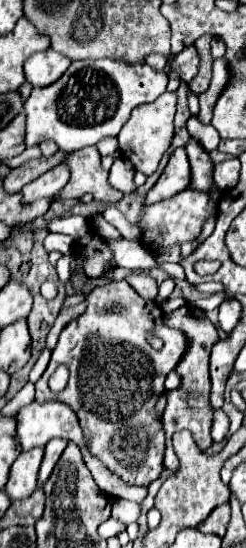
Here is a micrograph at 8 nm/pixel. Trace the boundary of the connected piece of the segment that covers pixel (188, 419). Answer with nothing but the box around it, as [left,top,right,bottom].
[162,307,218,463]

